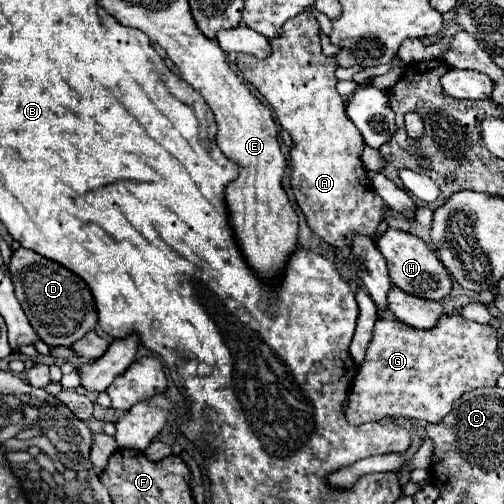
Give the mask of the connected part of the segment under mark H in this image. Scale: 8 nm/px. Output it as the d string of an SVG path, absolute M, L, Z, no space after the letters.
M390 228L386 234L380 236L376 246L382 252L382 256L386 258L392 284L398 286L400 290L404 290L412 296L418 296L418 298L426 298L426 300L442 300L450 294L452 280L450 280L450 276L446 276L446 270L442 268L442 262L438 260L436 252L430 250L430 246L424 240L420 240L408 232Z

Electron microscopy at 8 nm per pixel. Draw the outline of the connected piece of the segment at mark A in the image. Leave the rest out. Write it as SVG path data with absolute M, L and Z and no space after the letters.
M300 14L284 24L284 34L272 40L272 54L266 60L258 60L254 56L238 56L238 70L244 80L250 82L270 104L276 114L276 120L284 130L290 132L294 148L290 152L290 186L296 198L296 204L302 208L308 226L314 234L324 238L334 248L350 246L356 234L370 236L376 232L376 226L386 218L386 204L374 192L372 182L366 176L366 168L362 164L364 138L350 122L344 112L344 100L336 90L336 62L322 56L320 50L320 24L312 14Z

